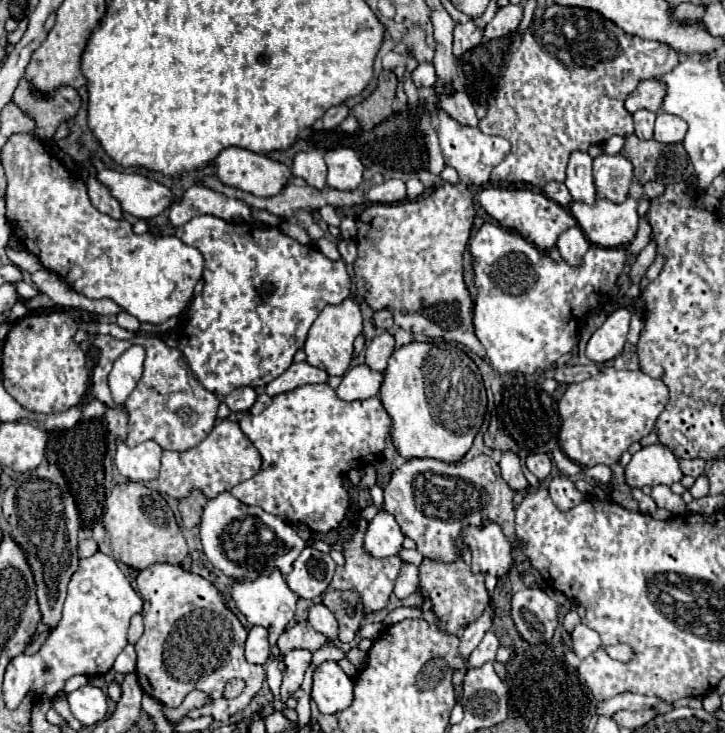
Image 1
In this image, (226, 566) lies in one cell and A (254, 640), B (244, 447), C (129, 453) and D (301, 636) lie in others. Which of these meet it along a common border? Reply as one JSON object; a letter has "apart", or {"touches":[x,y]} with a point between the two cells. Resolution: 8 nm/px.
{"A":"apart","B":{"touches":[219,493]},"C":"apart","D":"apart"}

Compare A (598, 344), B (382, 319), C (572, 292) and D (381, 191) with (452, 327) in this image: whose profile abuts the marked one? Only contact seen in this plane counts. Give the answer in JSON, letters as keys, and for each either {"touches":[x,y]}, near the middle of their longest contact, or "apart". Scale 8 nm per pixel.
{"A":"apart","B":{"touches":[391,312]},"C":{"touches":[474,331]},"D":{"touches":[388,203]}}

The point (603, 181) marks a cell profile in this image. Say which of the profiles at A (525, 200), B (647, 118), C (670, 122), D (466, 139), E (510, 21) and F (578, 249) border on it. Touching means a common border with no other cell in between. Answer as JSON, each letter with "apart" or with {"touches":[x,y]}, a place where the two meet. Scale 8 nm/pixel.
{"A":"apart","B":"apart","C":"apart","D":"apart","E":"apart","F":"apart"}

